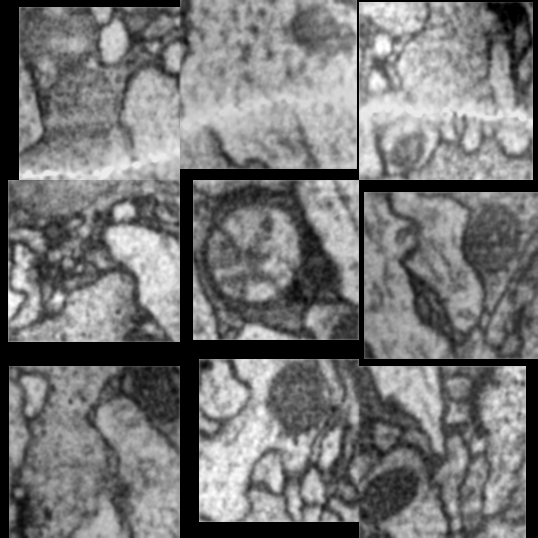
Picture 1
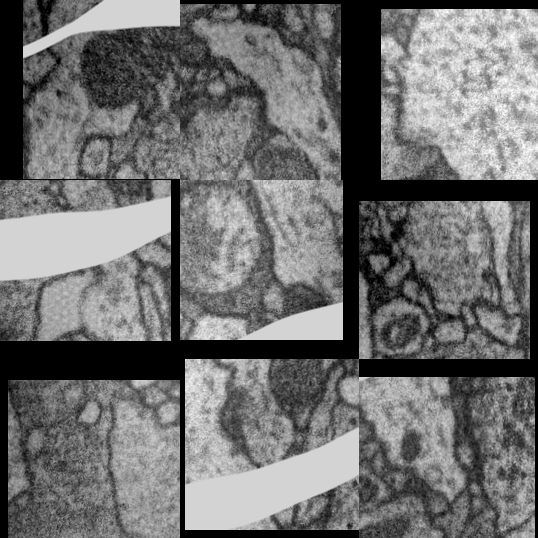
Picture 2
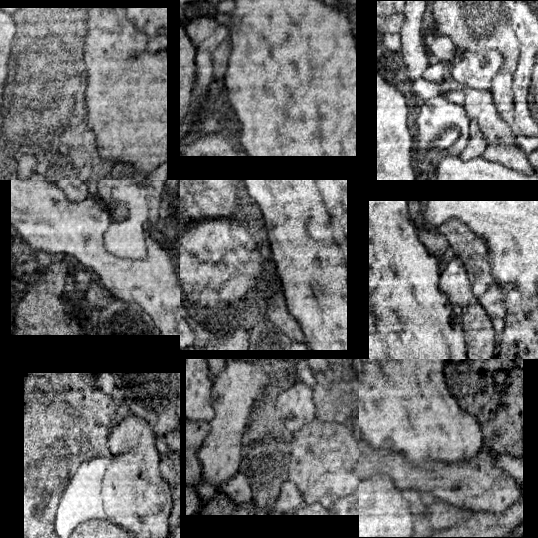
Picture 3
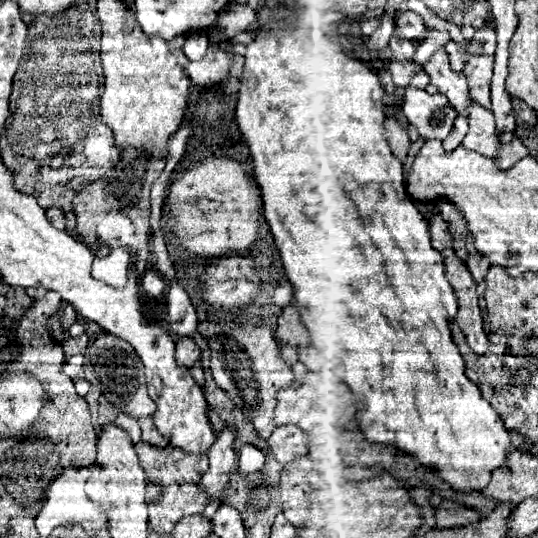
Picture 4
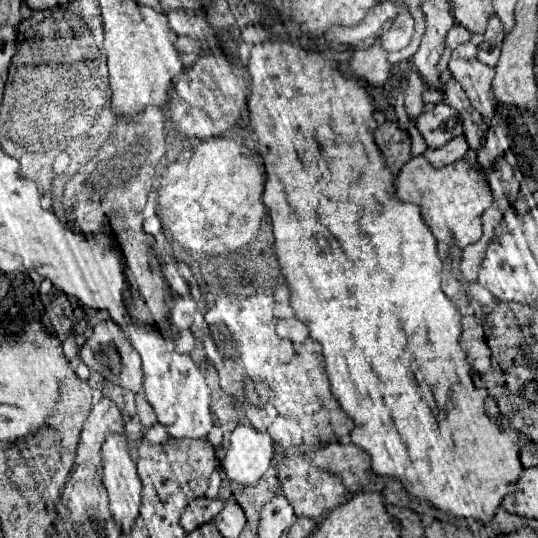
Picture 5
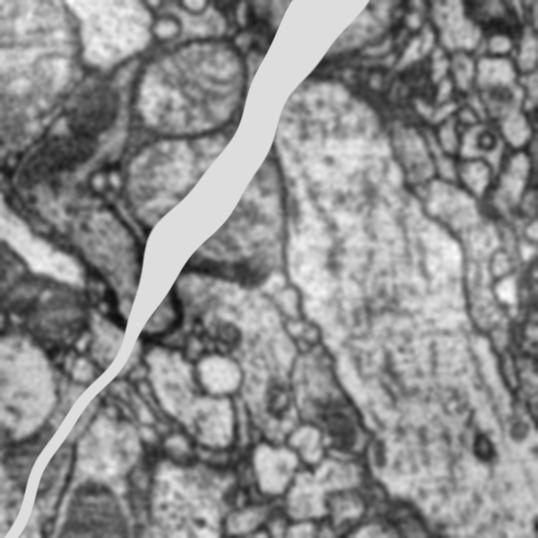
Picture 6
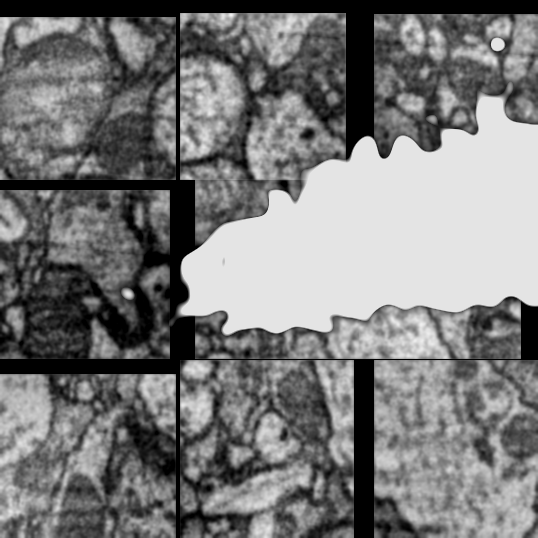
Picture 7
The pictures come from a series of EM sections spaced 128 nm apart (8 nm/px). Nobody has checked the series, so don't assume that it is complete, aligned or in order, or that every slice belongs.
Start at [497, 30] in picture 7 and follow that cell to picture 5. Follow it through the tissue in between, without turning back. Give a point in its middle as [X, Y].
[458, 36]

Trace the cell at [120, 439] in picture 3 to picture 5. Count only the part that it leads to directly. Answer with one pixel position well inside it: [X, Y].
[120, 472]

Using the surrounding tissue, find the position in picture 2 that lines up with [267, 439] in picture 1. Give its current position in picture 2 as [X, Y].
[85, 112]

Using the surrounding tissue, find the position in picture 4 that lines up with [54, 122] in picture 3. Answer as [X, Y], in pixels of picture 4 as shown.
[68, 127]

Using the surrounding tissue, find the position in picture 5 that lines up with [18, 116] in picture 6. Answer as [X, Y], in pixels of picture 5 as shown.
[59, 139]

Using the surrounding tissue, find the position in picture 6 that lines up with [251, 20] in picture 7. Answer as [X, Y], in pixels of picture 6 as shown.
[251, 0]

